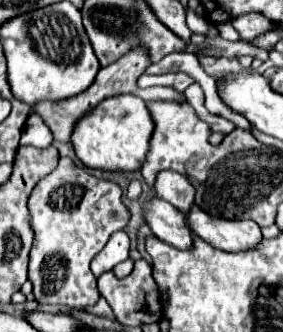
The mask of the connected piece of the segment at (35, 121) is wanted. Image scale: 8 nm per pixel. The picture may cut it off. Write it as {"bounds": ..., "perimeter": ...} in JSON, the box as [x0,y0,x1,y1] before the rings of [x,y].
{"bounds":[20,113,52,147],"perimeter":[[[34,113],[30,115],[20,143],[22,145],[32,145],[32,147],[50,147],[50,143],[52,143],[50,129],[38,119],[38,115],[34,115]]]}

